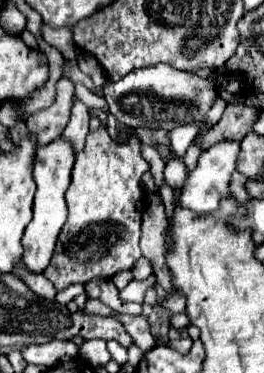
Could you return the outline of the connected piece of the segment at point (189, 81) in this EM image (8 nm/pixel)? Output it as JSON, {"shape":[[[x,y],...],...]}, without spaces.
{"shape":[[[155,64],[149,68],[133,70],[119,82],[105,84],[101,92],[109,104],[109,112],[117,118],[119,126],[151,130],[173,130],[183,124],[201,122],[219,96],[215,82],[209,78],[177,70],[169,64]]]}

